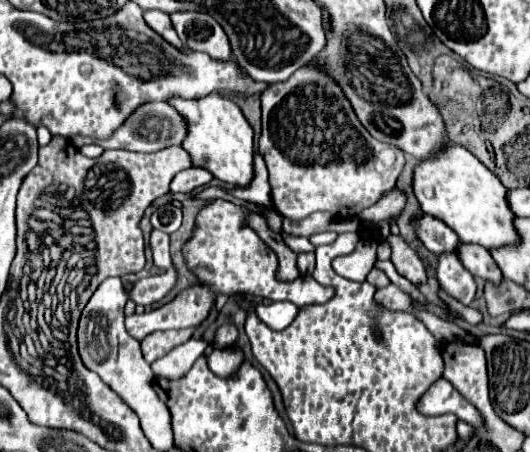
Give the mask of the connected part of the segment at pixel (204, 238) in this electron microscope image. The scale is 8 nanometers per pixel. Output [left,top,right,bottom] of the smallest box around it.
[125,200,333,340]

